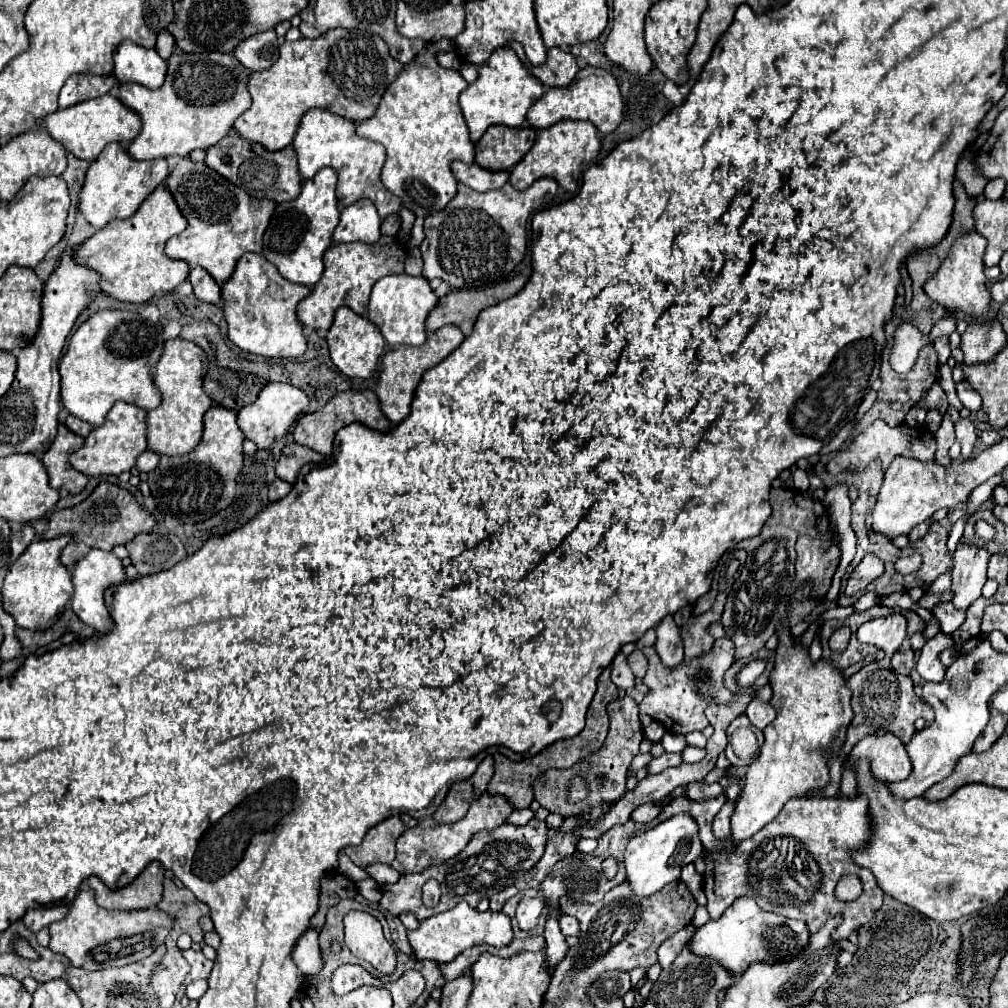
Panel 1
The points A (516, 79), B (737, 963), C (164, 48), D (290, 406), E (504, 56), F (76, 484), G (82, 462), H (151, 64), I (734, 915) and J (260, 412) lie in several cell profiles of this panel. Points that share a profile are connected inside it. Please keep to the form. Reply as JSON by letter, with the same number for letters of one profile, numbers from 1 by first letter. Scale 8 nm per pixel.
{"A":1,"B":2,"C":3,"D":4,"E":1,"F":5,"G":6,"H":7,"I":2,"J":4}

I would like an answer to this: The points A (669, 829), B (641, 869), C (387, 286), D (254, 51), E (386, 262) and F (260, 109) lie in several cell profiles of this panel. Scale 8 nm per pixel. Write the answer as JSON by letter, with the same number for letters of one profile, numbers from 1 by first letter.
{"A":1,"B":1,"C":2,"D":3,"E":4,"F":5}

